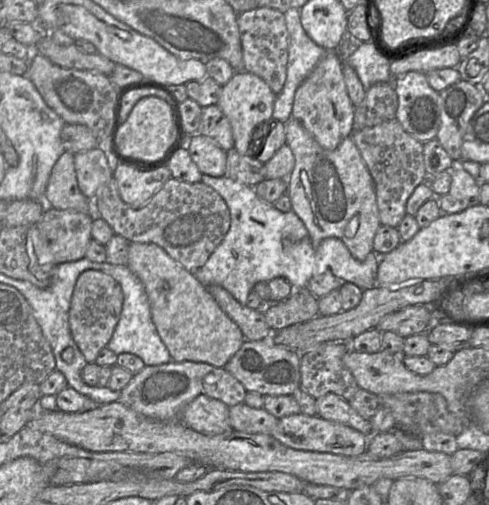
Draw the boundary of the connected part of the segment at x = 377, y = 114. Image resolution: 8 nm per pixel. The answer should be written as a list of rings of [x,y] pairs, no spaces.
[[[393,78],[390,82],[372,85],[362,103],[355,107],[353,132],[396,118],[397,108],[398,96]]]

